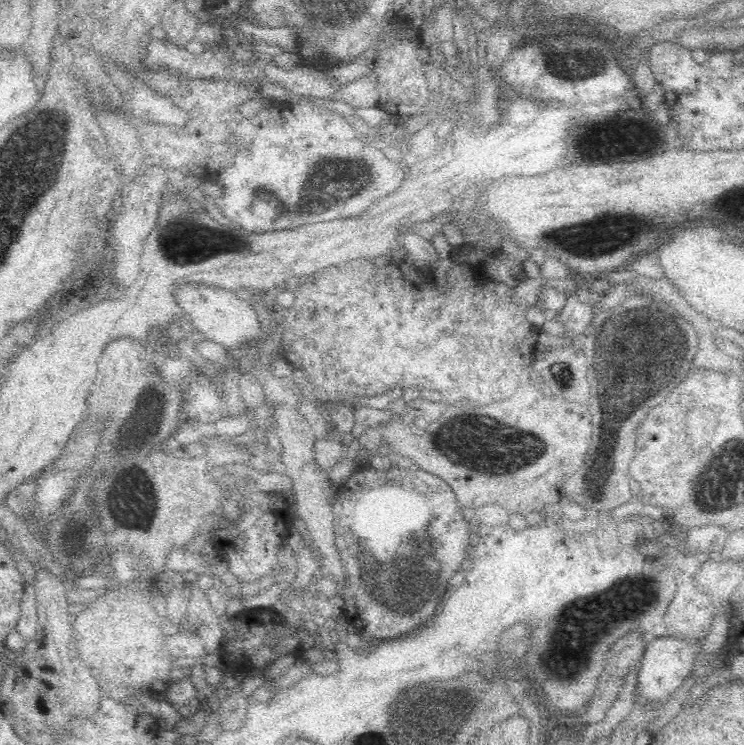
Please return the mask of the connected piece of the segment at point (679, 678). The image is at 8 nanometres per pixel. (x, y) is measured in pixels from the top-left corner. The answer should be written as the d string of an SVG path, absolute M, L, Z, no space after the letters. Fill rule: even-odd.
M656 638L652 640L641 656L638 666L638 685L636 686L637 701L646 703L670 700L682 686L684 680L695 671L694 662L702 652L702 644L692 644L690 640L676 640L676 638Z

